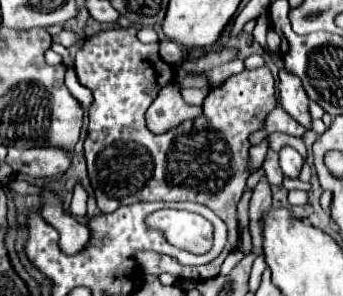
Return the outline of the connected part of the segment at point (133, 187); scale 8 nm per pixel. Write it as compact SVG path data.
M134 26L102 30L88 36L76 52L74 70L78 80L94 94L84 152L98 208L112 212L124 202L138 200L190 200L206 204L228 226L228 244L216 260L206 266L184 266L166 254L138 252L138 264L146 274L154 276L168 272L190 280L214 278L220 274L224 258L238 244L236 204L250 176L250 134L264 128L266 116L276 106L274 78L266 66L228 76L220 86L210 86L202 102L202 116L184 120L170 132L154 134L148 130L144 114L160 90L154 68L154 64L162 62L160 46L142 44L136 34L138 28Z

